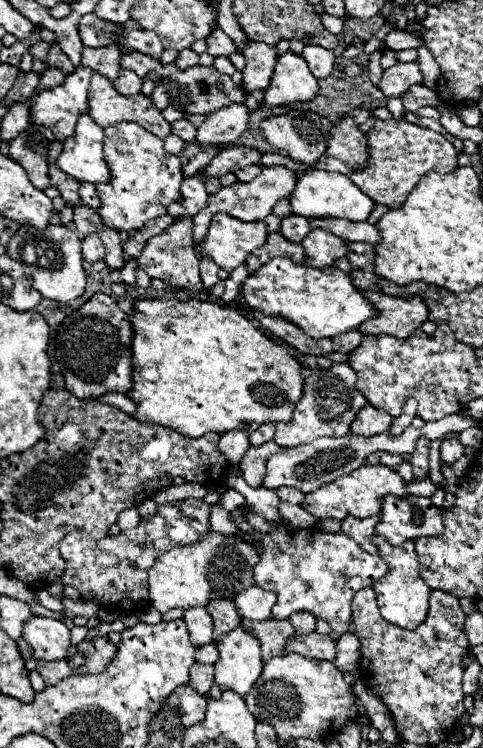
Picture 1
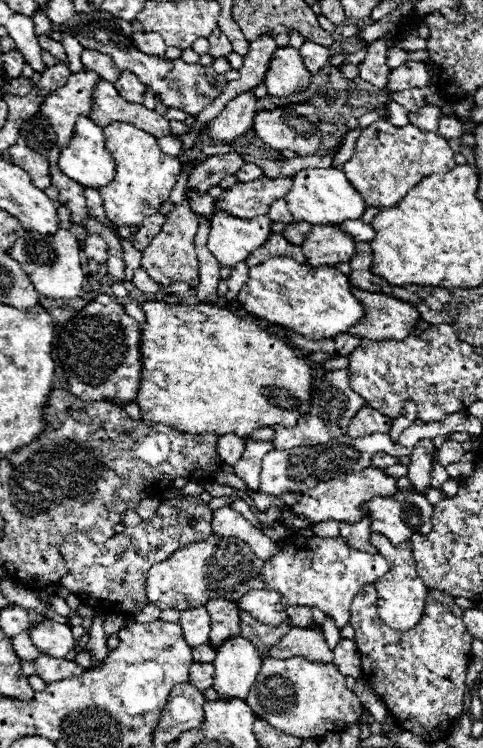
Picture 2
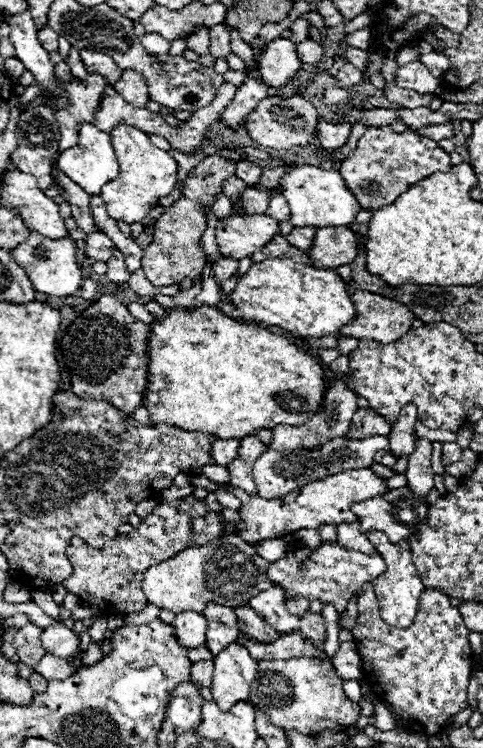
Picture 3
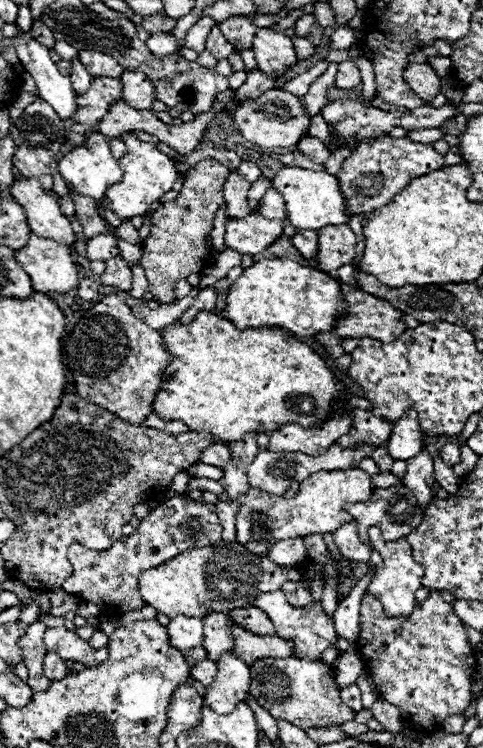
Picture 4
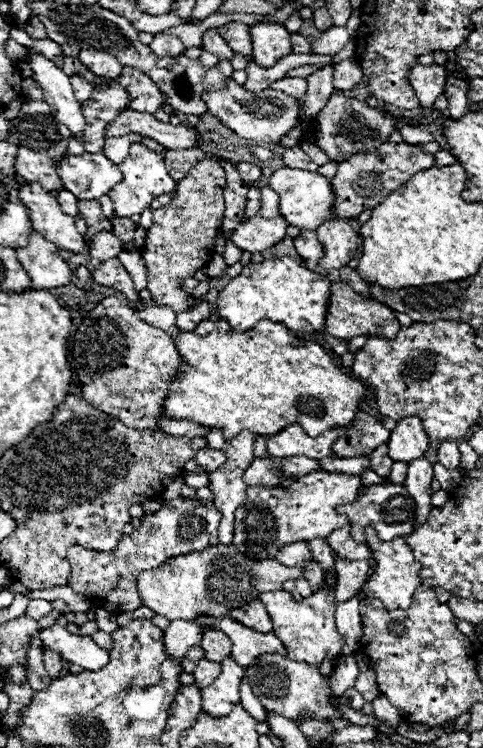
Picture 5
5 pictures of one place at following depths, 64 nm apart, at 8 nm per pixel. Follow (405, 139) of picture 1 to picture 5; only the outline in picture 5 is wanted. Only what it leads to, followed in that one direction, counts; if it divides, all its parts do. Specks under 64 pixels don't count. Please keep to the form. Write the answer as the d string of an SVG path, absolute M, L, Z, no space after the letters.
M386 142L376 152L356 154L356 156L348 158L346 162L342 162L338 166L338 172L332 178L332 190L334 190L332 214L342 220L356 218L366 208L374 208L376 204L380 204L392 190L406 184L416 172L430 168L432 162L434 162L432 154L426 154L420 148L406 144L406 142L402 142L402 144Z

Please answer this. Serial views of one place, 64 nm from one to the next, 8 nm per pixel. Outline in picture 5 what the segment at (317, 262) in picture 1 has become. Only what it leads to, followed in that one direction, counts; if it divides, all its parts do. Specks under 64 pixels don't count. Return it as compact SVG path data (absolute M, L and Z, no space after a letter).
M328 220L316 228L318 240L324 246L324 256L318 266L322 270L340 270L344 268L356 254L356 232L344 220Z

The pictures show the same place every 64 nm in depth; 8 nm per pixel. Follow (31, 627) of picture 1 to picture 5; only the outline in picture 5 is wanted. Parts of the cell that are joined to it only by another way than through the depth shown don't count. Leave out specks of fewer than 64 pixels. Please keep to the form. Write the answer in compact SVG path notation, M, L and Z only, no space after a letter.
M58 622L42 630L44 648L60 654L62 660L78 664L84 670L100 670L108 664L108 652L102 650L90 636L74 636Z

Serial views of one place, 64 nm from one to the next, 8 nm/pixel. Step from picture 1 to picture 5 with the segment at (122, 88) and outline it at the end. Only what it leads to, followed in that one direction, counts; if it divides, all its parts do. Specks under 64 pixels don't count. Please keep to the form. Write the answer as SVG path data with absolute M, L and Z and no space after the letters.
M124 66L120 76L118 76L118 84L124 86L130 92L130 104L136 112L158 112L164 104L164 96L160 92L160 88L140 70Z

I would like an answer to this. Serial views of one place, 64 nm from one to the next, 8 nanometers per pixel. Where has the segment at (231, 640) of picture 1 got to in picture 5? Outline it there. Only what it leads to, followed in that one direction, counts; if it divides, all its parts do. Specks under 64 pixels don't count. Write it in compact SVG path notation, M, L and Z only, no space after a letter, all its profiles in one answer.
M232 658L222 662L220 676L202 690L202 712L220 718L234 710L240 700L240 678L244 676L244 668L236 664Z

